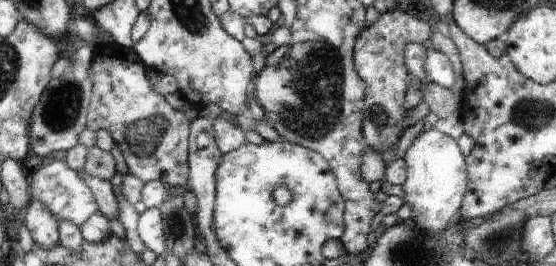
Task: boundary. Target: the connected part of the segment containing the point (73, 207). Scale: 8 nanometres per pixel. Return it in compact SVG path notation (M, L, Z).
M56 160L53 164L37 168L31 172L30 178L32 180L32 194L40 198L60 222L71 221L82 227L94 214L101 211L96 196L82 172L69 167L65 160Z

